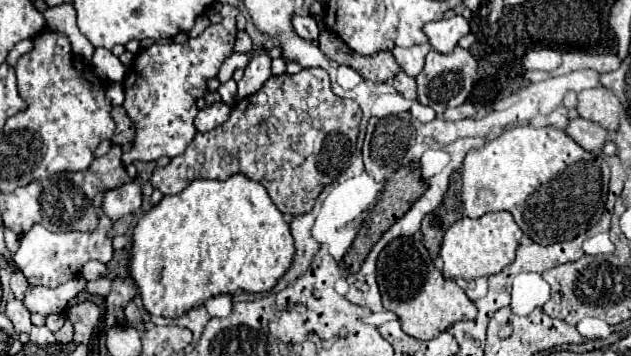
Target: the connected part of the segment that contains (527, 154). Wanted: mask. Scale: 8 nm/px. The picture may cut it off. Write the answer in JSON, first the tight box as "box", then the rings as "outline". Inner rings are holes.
{"box":[461,127,609,245],"outline":[[[515,127],[467,153],[461,183],[467,217],[509,211],[531,241],[551,245],[575,239],[599,221],[609,191],[609,165],[601,155],[579,147],[561,129]]]}

